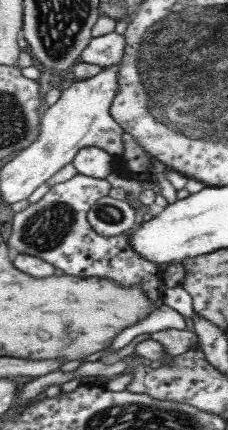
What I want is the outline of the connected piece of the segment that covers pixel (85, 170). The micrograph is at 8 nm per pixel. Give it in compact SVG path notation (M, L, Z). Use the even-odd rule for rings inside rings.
M84 147L74 156L72 165L81 175L105 179L115 171L114 157L100 147Z

